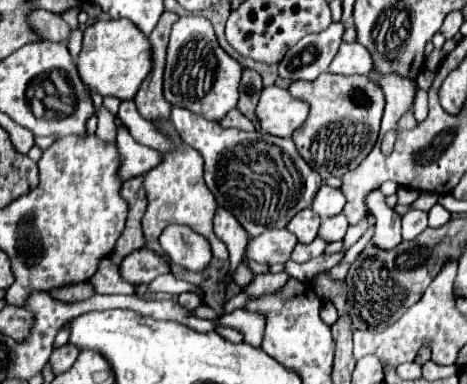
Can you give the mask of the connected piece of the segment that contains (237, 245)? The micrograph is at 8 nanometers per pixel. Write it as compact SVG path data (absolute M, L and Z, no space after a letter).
M221 206L215 212L215 234L229 248L230 269L225 277L225 280L229 282L232 279L233 270L243 260L245 246L249 242L249 234L243 230L243 226L237 222L237 218L231 212L227 212L225 208L221 208Z

